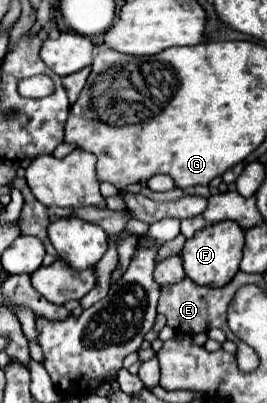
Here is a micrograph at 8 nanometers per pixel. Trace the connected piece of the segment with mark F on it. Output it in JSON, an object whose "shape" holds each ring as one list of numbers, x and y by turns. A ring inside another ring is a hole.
{"shape":[[220,221,208,225,184,243,184,251,182,251,184,273,202,287,224,287,238,273,242,247,244,247,244,231,234,221]]}

